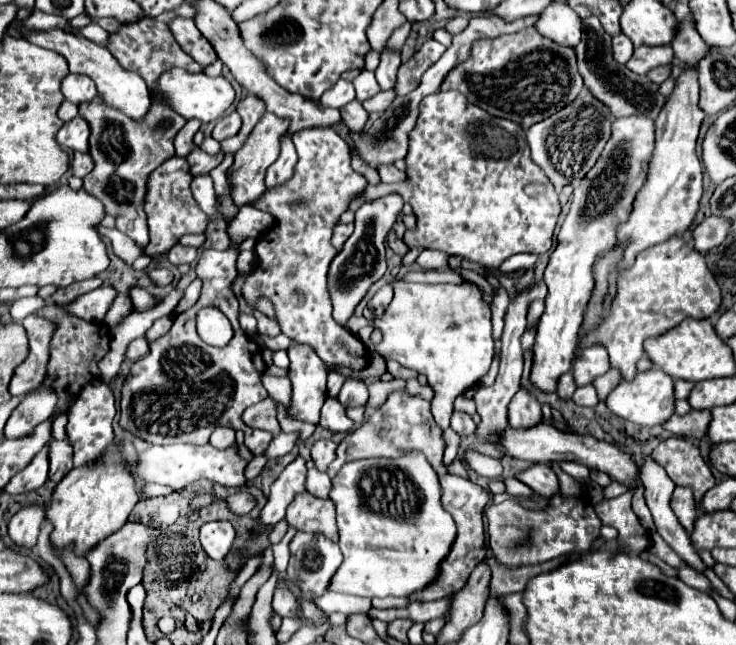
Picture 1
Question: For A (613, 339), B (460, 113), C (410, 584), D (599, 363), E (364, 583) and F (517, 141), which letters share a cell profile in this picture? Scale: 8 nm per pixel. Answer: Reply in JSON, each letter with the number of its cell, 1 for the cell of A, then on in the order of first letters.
{"A":1,"B":2,"C":3,"D":4,"E":3,"F":2}

